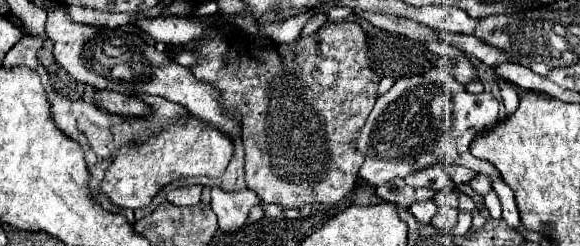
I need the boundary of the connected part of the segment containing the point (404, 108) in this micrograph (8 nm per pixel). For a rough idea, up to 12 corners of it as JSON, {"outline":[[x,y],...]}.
{"outline":[[449,68],[399,78],[357,138],[359,176],[379,186],[435,164],[491,176],[469,152],[499,102]]}

